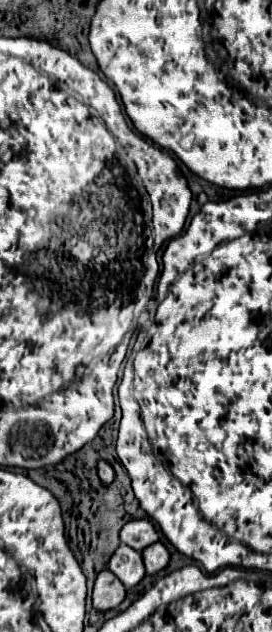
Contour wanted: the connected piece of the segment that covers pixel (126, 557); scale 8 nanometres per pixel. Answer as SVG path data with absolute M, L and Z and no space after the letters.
M121 544L109 560L109 570L117 574L117 578L123 582L125 588L131 588L139 584L145 576L143 556L141 552L135 552L127 544Z

